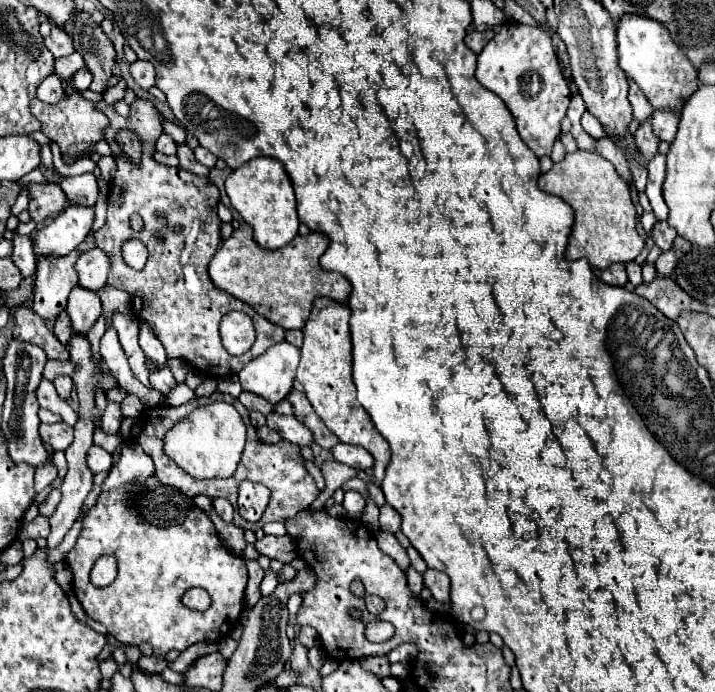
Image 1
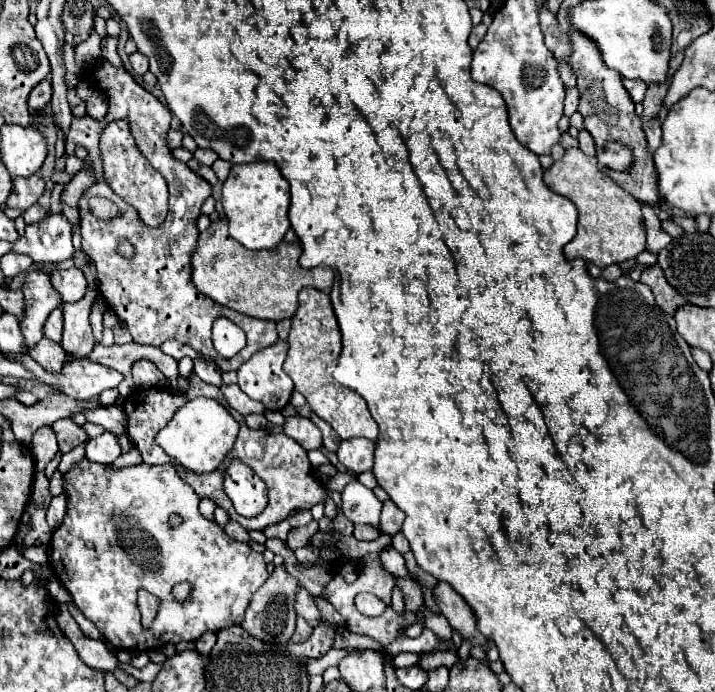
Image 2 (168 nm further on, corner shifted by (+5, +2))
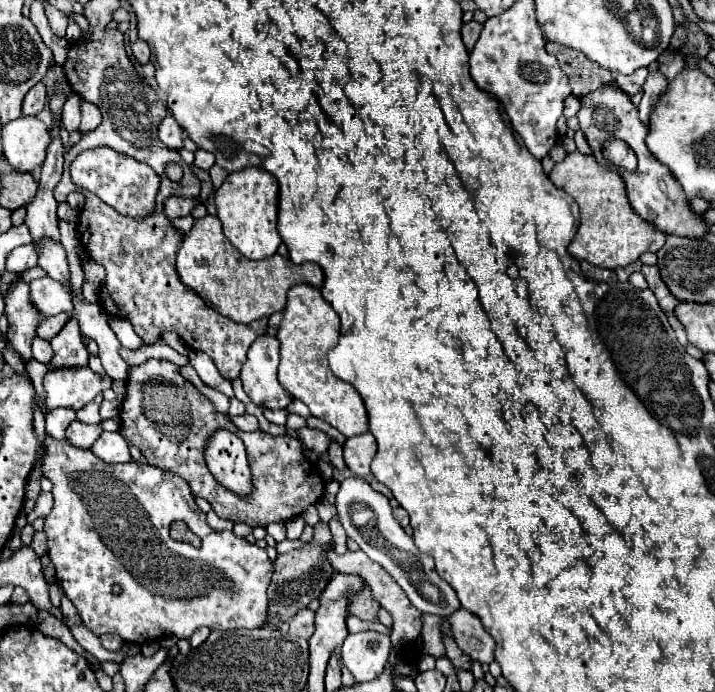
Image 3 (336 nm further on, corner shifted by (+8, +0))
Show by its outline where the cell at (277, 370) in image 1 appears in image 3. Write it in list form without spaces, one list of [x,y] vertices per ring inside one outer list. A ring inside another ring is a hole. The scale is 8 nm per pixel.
[[[262,335],[248,349],[248,359],[242,365],[240,379],[252,403],[266,409],[286,409],[292,395],[278,381],[280,343],[276,337]]]

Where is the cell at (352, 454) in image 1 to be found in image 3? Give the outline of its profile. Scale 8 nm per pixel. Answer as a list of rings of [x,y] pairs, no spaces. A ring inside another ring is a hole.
[[[362,433],[356,437],[346,439],[344,443],[344,461],[346,467],[358,475],[366,477],[370,473],[370,463],[376,455],[376,441],[372,433]]]

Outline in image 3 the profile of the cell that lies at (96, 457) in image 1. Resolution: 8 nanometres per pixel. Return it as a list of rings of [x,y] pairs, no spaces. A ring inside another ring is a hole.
[[[104,431],[100,437],[98,437],[98,441],[96,441],[96,445],[92,445],[92,449],[90,449],[96,457],[100,457],[102,461],[106,461],[106,463],[128,463],[128,461],[132,461],[132,457],[130,457],[130,451],[128,451],[128,445],[126,445],[126,441],[124,441],[124,437],[116,431],[116,433],[108,433],[108,431]]]

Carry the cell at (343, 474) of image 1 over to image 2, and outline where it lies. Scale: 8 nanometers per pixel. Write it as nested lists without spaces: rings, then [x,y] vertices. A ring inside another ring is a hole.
[[[295,511],[295,513],[289,515],[287,521],[291,523],[291,527],[305,527],[313,521],[313,517],[311,517],[311,511],[299,511],[299,513]]]

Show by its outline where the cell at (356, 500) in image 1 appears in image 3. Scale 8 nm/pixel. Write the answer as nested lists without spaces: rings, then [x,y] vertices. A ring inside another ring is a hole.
[[[350,477],[340,483],[340,491],[336,495],[336,509],[346,529],[346,535],[352,537],[372,561],[376,561],[390,573],[390,577],[410,597],[410,603],[416,605],[416,609],[420,609],[422,613],[448,617],[460,607],[454,589],[444,579],[438,577],[432,557],[420,553],[412,537],[408,537],[400,527],[400,523],[394,519],[388,497],[374,491],[364,479]]]

